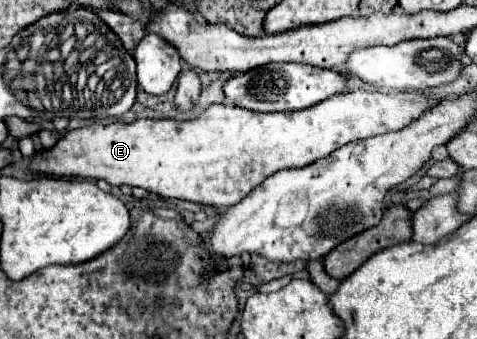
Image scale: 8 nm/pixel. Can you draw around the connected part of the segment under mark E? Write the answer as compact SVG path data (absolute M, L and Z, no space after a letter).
M352 89L338 93L336 97L328 97L328 101L320 101L312 109L302 111L286 111L286 113L256 113L232 105L208 105L198 117L176 121L176 119L136 119L134 123L96 123L86 125L62 135L62 139L44 153L40 159L32 159L32 169L50 173L56 177L84 177L84 179L104 179L110 185L130 185L144 187L162 197L184 199L200 205L214 207L230 207L244 199L256 185L260 185L266 177L274 175L282 169L302 169L312 165L318 159L328 157L332 151L340 149L346 143L368 139L372 135L380 135L386 131L398 131L410 125L414 119L424 115L428 109L436 107L440 99L414 93L414 91L398 91L398 93L382 93L368 89Z

